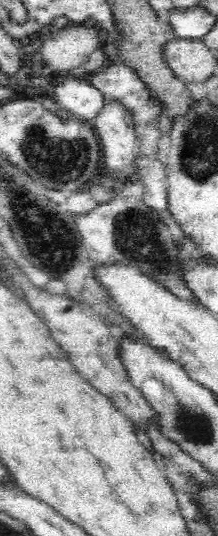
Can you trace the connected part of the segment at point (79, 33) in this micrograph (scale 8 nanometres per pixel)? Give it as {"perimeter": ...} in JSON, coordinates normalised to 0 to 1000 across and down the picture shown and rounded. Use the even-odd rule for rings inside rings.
{"perimeter":[[[307,47],[266,65],[229,69],[179,95],[211,129],[326,131],[390,119],[459,88],[454,50]]]}

